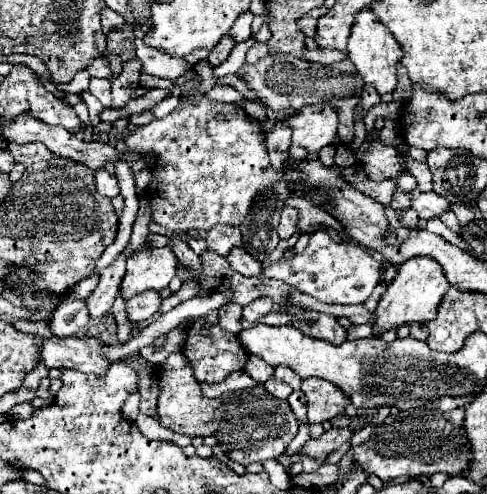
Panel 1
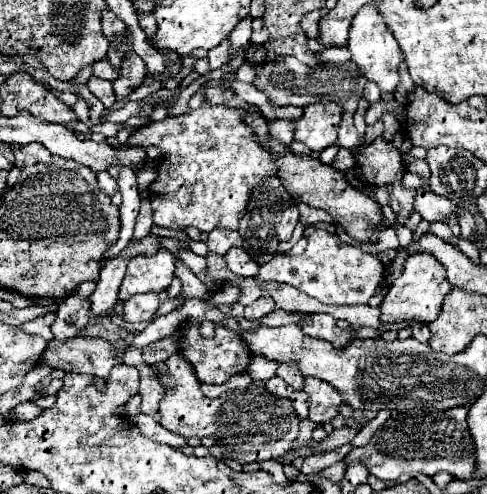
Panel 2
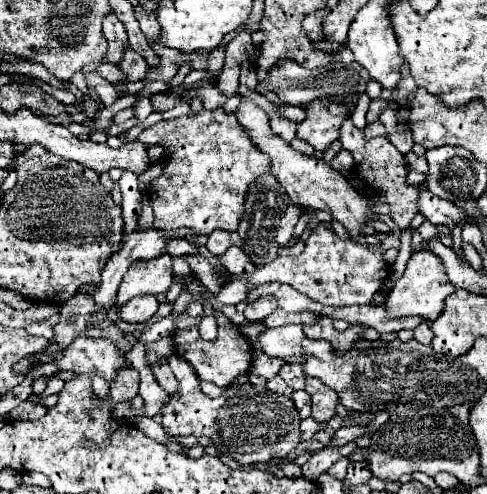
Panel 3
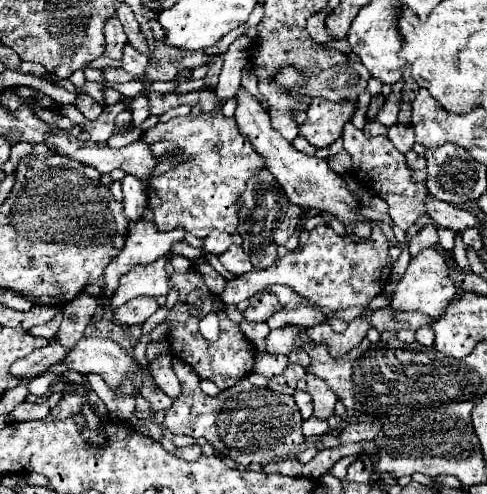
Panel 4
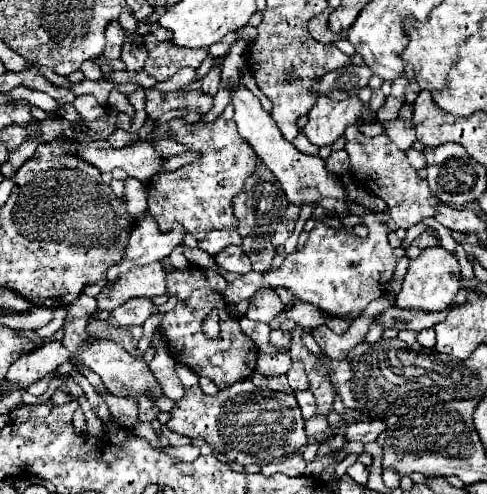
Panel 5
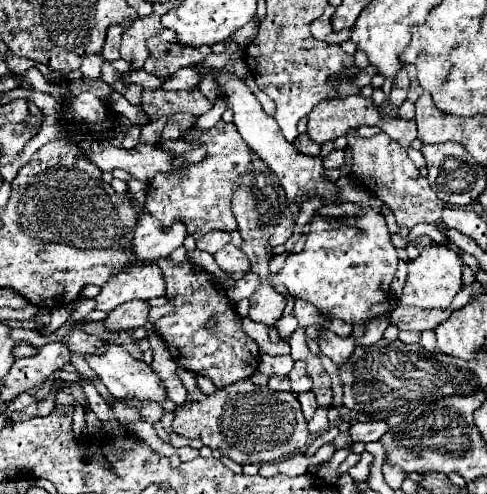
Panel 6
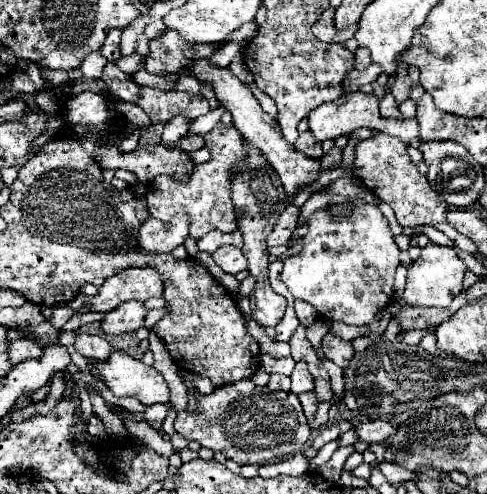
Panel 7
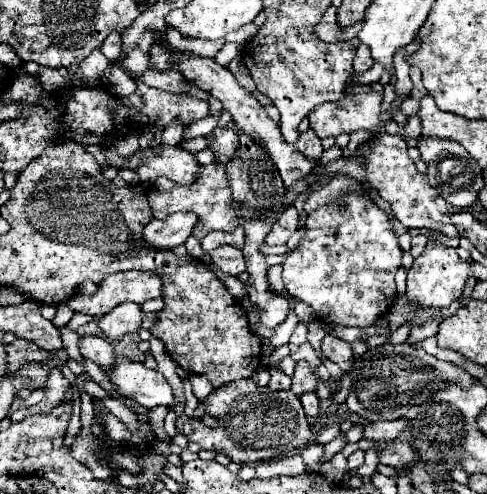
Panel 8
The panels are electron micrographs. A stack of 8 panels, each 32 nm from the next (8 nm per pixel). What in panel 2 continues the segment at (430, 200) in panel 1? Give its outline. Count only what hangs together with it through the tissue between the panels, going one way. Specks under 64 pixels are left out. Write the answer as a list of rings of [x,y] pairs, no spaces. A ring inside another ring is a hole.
[[[418,190],[416,194],[416,212],[422,214],[428,222],[446,222],[448,216],[458,214],[458,206],[452,204],[450,200],[444,200],[442,196],[436,196],[432,192]]]

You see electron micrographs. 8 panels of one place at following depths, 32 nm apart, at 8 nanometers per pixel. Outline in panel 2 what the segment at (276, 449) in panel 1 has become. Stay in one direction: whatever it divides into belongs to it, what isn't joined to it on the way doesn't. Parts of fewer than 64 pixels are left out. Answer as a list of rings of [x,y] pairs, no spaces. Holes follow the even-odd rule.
[[[172,354],[166,364],[172,380],[176,382],[176,388],[168,390],[160,402],[162,426],[166,430],[180,436],[210,436],[218,446],[224,448],[226,458],[232,458],[242,466],[250,462],[276,460],[292,450],[292,444],[298,438],[300,420],[288,398],[274,396],[264,386],[252,384],[248,388],[228,390],[228,394],[210,400],[202,396],[200,380],[196,380],[188,360],[184,360],[180,354]]]

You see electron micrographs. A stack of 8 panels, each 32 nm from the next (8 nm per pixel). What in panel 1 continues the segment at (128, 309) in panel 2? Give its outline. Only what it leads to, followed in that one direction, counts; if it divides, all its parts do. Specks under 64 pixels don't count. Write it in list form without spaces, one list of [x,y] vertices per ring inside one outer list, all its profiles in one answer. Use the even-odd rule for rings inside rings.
[[[148,290],[148,292],[140,292],[136,296],[132,296],[128,302],[126,302],[126,314],[128,314],[128,320],[132,324],[136,322],[144,322],[144,320],[150,320],[158,310],[160,310],[160,294],[156,290]]]

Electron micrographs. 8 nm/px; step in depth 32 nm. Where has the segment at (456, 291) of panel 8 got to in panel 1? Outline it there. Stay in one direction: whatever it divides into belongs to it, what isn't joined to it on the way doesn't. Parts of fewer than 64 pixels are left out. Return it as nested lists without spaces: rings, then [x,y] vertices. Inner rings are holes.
[[[414,256],[412,260],[406,260],[376,308],[376,324],[372,326],[374,334],[380,336],[386,330],[392,330],[392,328],[398,328],[398,326],[410,324],[410,322],[424,324],[428,320],[434,320],[440,300],[444,298],[448,288],[450,288],[450,284],[444,276],[444,270],[430,256]]]

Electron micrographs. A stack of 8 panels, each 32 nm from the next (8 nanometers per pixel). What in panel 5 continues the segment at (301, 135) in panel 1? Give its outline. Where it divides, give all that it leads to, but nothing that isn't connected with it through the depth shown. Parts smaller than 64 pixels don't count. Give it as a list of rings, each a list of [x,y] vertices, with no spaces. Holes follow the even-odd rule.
[[[318,98],[314,108],[308,112],[308,124],[302,134],[312,144],[326,146],[344,136],[346,126],[354,126],[356,122],[378,122],[376,112],[370,110],[370,106],[364,104],[360,98],[346,98],[342,102]]]

